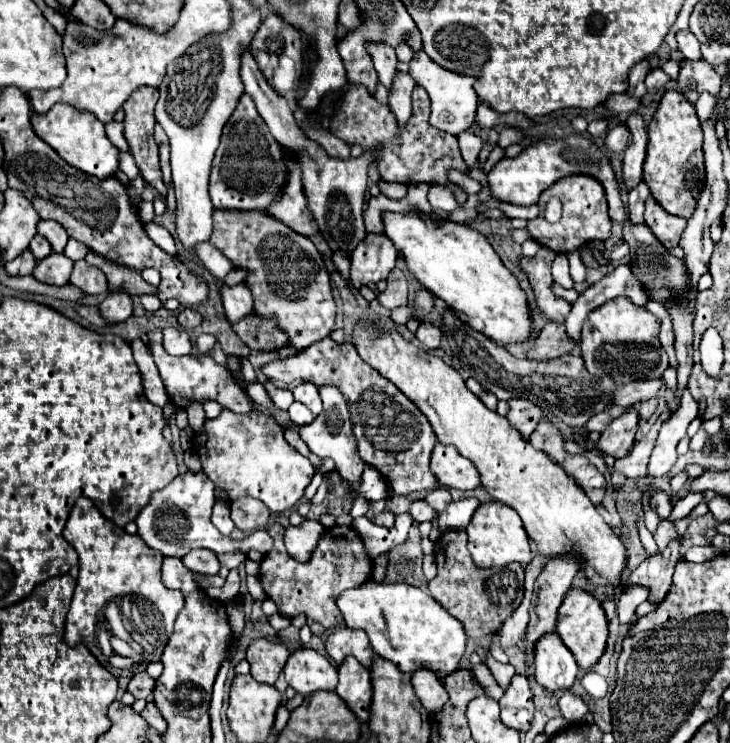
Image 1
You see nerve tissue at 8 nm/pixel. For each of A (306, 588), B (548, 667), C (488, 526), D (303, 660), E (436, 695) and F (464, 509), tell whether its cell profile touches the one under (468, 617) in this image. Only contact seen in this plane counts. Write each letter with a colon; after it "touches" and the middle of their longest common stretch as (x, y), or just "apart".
A: apart
B: apart
C: touches (487, 567)
D: apart
E: apart
F: touches (454, 529)

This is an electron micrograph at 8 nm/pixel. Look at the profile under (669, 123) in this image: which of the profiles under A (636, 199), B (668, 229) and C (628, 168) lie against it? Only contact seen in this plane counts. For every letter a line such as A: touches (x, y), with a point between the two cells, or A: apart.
A: touches (647, 186)
B: touches (666, 210)
C: touches (646, 144)

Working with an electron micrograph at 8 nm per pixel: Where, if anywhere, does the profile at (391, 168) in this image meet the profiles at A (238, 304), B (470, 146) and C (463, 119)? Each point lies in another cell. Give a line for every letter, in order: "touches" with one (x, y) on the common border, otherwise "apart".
A: apart
B: touches (460, 154)
C: touches (430, 113)

